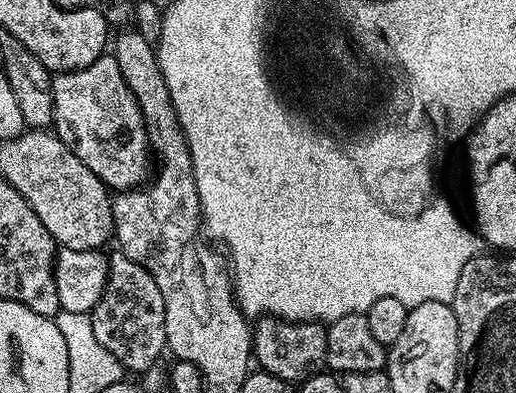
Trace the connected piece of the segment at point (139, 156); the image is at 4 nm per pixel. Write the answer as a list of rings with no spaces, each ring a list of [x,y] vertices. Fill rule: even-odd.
[[[115,55],[100,56],[90,66],[53,75],[54,135],[68,147],[109,190],[139,188],[149,179],[150,145],[142,110],[118,70]]]

